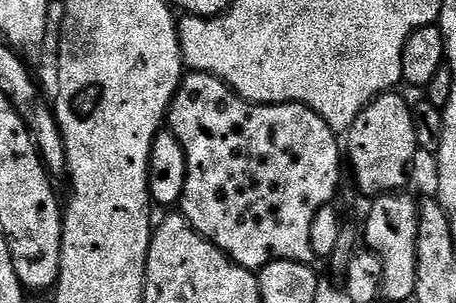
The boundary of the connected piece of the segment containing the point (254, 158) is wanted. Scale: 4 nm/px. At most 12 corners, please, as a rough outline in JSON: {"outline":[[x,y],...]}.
{"outline":[[191,71],[181,212],[243,269],[316,260],[340,138]]}

